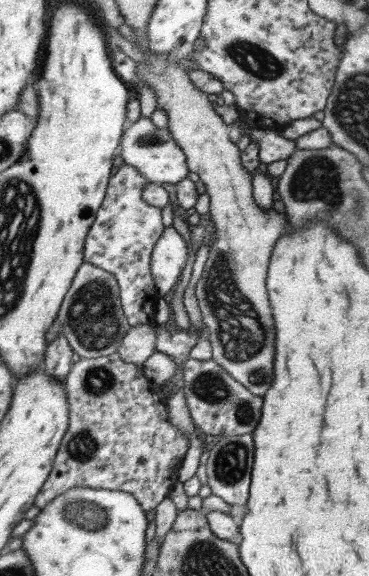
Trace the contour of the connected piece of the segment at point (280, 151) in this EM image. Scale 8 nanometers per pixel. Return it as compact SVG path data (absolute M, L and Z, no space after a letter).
M273 128L249 131L249 139L257 142L257 156L262 163L285 160L295 149L293 140L276 134Z

